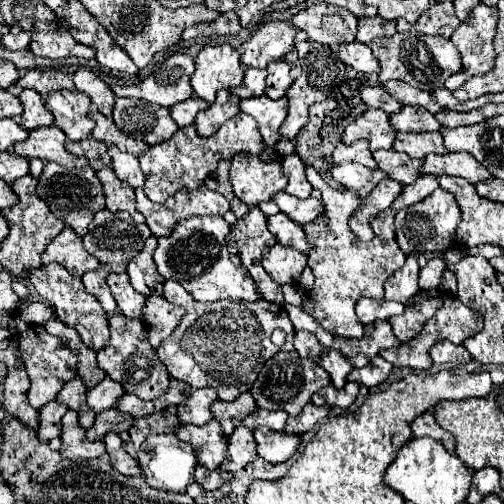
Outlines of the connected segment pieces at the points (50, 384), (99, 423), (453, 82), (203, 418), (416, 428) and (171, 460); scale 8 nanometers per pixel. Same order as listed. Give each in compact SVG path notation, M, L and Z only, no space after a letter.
M29 326L23 334L19 334L19 354L23 358L25 370L31 380L29 388L29 404L39 410L47 402L53 402L57 398L57 392L65 382L69 382L75 376L75 366L77 366L77 356L55 336L49 336L43 326Z
M111 408L111 410L105 410L105 412L97 414L97 420L95 420L93 428L87 430L87 438L91 442L95 442L95 440L101 440L107 432L123 432L131 424L133 424L131 416L125 416L125 414L117 412L115 408Z
M477 4L477 8L473 8L471 16L467 16L467 20L463 20L457 28L457 32L453 32L451 42L457 46L459 54L461 54L461 62L463 68L453 74L447 82L445 88L447 90L455 90L459 86L463 86L469 78L473 76L483 76L487 72L491 72L491 68L495 66L495 50L493 50L493 38L495 38L495 26L497 26L497 8L495 6L487 6L487 4Z
M213 388L193 390L189 400L185 400L185 404L177 406L177 414L179 414L181 424L195 424L195 426L207 424L213 418L209 406L215 400L217 400L217 394Z
M431 410L425 412L425 414L421 414L419 418L415 418L415 420L411 422L411 430L413 430L413 436L415 436L415 438L419 438L419 436L435 438L435 440L439 440L449 452L455 452L455 438L453 438L449 432L445 432L445 430L435 422L435 416L433 416Z
M151 434L145 444L141 444L141 452L137 456L141 470L145 472L147 484L157 490L185 494L187 486L193 482L193 472L197 466L197 458L193 456L193 448L189 444L177 440L173 434Z

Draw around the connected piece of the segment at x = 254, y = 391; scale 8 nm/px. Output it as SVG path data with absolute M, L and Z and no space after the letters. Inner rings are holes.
M295 350L293 352L277 352L273 358L269 358L265 362L265 366L261 368L253 388L251 388L251 396L255 398L257 408L265 408L265 410L283 410L289 416L299 416L303 406L311 400L313 392L329 386L329 374L315 364L309 358L301 358Z

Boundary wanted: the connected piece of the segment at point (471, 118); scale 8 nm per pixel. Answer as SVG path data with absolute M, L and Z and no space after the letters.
M479 108L479 110L471 110L471 112L455 112L455 110L441 110L435 114L435 118L445 126L445 128L457 128L457 126L469 126L469 124L477 124L483 122L491 116L487 116L487 112L495 112L493 108Z

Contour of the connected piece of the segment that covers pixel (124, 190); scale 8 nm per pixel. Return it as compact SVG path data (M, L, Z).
M101 168L97 172L97 178L103 184L103 192L105 192L109 212L123 212L125 210L133 216L133 220L143 222L143 216L135 208L135 204L137 204L135 192L133 192L133 188L129 188L129 184L119 180L111 168Z

